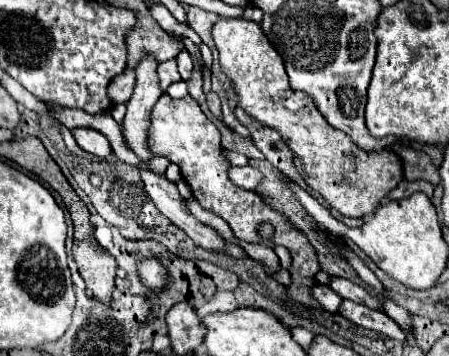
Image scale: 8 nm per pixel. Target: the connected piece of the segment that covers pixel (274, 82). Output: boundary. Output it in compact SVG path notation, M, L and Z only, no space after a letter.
M221 17L213 27L221 71L233 83L239 107L257 123L275 129L293 151L293 163L305 183L317 191L333 209L351 219L373 213L379 201L403 179L401 161L393 151L363 151L343 131L327 125L313 99L289 87L283 59L271 47L261 27L243 17Z

